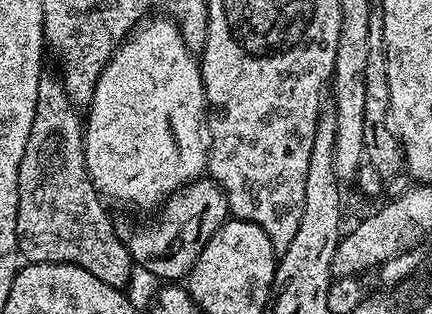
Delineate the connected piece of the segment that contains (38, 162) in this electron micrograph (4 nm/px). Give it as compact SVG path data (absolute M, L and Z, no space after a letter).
M44 73L41 78L39 78L39 84L37 85L37 109L33 113L33 129L29 129L29 141L25 141L25 157L21 157L21 169L19 170L19 200L17 201L17 237L19 238L19 253L20 256L27 263L68 263L69 265L77 265L81 269L85 269L85 273L93 273L93 277L97 277L97 281L105 281L105 285L113 285L120 289L126 288L127 282L129 281L129 273L133 266L131 261L131 254L127 252L127 244L125 242L124 236L122 234L118 235L115 232L115 223L113 220L107 216L107 211L103 206L105 206L104 200L101 198L98 191L96 191L94 185L91 183L91 178L87 172L87 162L85 161L85 153L83 152L83 132L85 130L84 120L81 118L80 112L77 110L74 103L69 101L69 97L65 93L63 88L63 80L58 74L51 75L51 73Z

